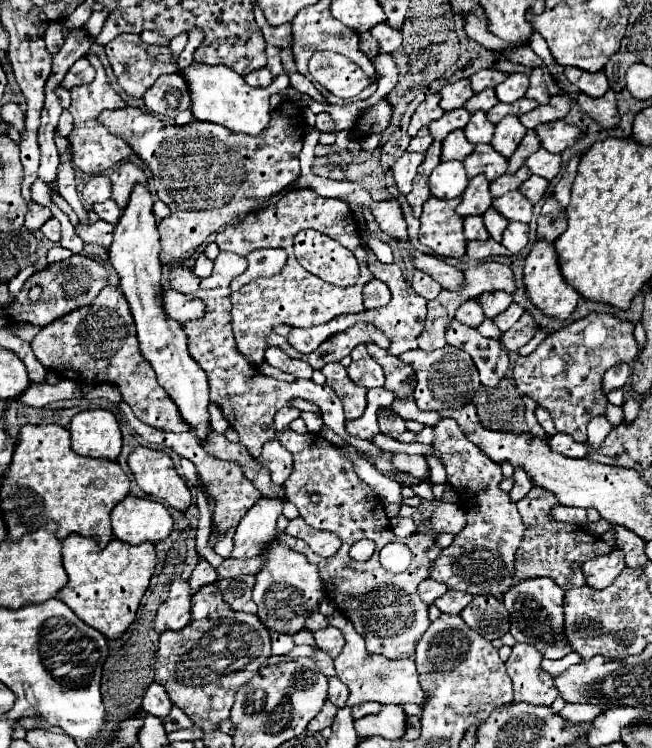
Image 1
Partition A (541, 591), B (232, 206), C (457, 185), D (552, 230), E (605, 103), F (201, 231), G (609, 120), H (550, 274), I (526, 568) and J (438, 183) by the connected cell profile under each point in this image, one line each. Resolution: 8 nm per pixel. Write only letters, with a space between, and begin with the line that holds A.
A
B F
C J
D
E G
H
I

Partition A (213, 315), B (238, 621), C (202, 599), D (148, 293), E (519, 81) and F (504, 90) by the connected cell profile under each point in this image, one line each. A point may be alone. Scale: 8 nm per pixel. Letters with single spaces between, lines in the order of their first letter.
A
B C
D
E F

